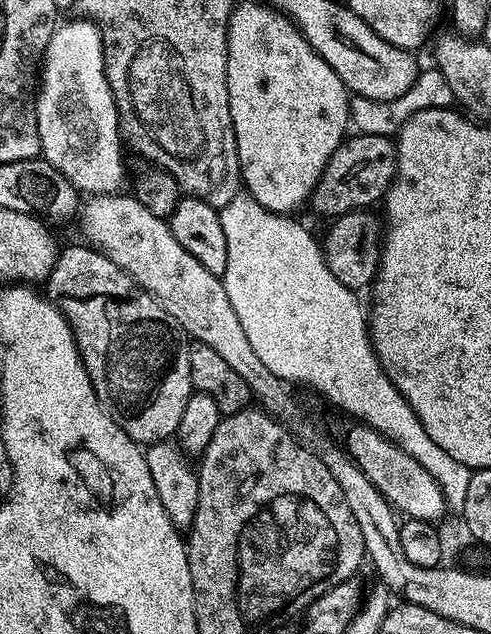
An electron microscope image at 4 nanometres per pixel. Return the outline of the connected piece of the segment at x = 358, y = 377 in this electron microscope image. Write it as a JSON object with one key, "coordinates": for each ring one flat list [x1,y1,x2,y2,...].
{"coordinates":[[239,192,220,210,220,228,224,228,224,240,228,244,228,264,220,277,253,351,268,368,268,372,282,378,287,384,299,382,302,386,311,386,332,405,351,414,351,419,361,420,393,441,432,475,440,486,447,507,451,511,461,512,467,499,472,472,464,464,460,464,460,460,448,456,448,452,444,452,444,448,440,448,440,444,436,444,436,440,428,436,424,424,420,424,420,416,416,416,396,384,392,384,374,354,368,329,368,314,364,306,362,310,358,303,359,295,340,284,336,276,332,276,332,268,328,268,319,239,317,242,294,220,284,214,272,213,245,192]]}

